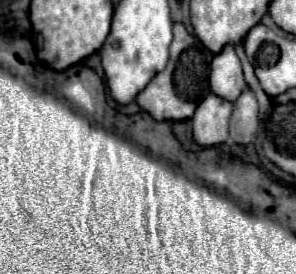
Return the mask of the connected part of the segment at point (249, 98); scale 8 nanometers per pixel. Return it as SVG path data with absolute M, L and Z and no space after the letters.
M250 89L234 101L234 113L230 119L230 137L236 143L248 145L258 133L258 101Z

